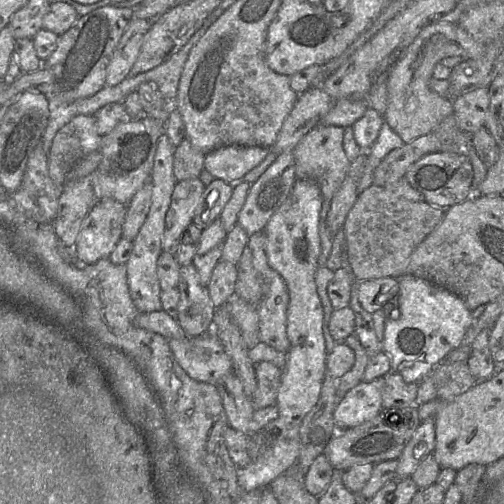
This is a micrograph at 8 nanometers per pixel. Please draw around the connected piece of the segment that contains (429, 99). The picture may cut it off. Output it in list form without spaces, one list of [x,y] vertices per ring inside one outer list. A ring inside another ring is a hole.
[[[438,20],[424,27],[402,53],[388,75],[388,102],[383,118],[405,144],[433,133],[447,116],[454,113],[453,100],[441,97],[429,87],[435,65],[447,57],[478,59],[485,54],[485,46],[475,42],[456,22]]]

